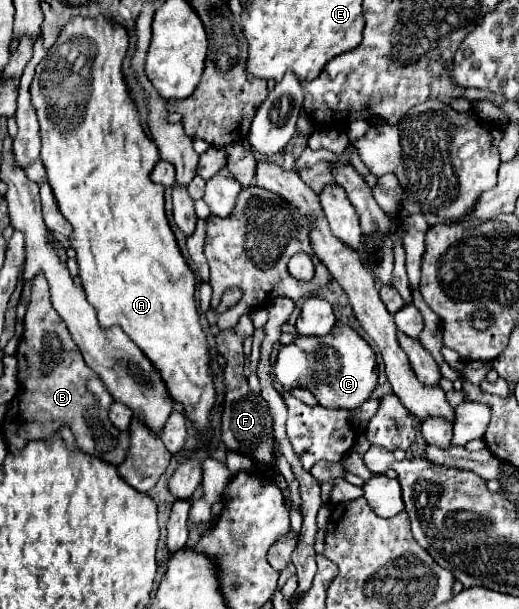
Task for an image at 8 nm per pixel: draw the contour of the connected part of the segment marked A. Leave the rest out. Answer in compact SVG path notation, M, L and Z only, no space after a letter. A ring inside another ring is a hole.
M76 16L64 26L56 44L48 52L46 64L36 66L30 86L32 104L40 122L40 156L60 212L74 228L70 244L76 248L84 292L98 312L100 326L120 326L160 370L168 394L180 402L190 420L204 430L216 392L208 366L206 334L200 326L194 304L196 278L182 258L168 226L164 212L164 186L150 180L150 170L160 160L160 150L156 150L152 138L146 136L138 106L126 84L122 64L128 46L128 30L112 18Z

